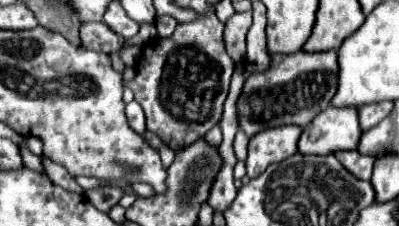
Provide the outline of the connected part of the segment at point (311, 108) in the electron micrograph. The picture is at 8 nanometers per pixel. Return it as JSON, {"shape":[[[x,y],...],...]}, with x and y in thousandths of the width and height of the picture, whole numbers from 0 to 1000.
{"shape":[[[742,226],[722,243],[687,243],[682,305],[672,323],[637,323],[632,341],[617,350],[612,403],[596,438],[596,518],[602,518],[602,562],[607,580],[622,588],[622,606],[692,562],[692,553],[752,553],[767,562],[792,500],[807,500],[817,473],[827,473],[832,429],[842,420],[847,394],[847,226],[802,226],[802,235],[772,235],[772,226]]]}

